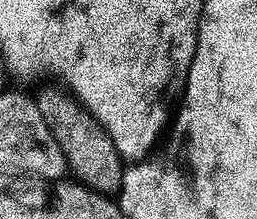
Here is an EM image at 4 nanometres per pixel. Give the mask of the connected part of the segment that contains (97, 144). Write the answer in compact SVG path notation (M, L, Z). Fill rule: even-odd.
M65 87L42 88L36 93L38 109L48 126L48 130L56 138L56 142L63 146L67 167L71 175L83 185L92 188L97 184L96 176L108 176L112 179L122 175L122 159L117 150L110 145L108 134L100 122L85 108L79 104L73 95ZM69 144L82 144L79 148L69 148Z

